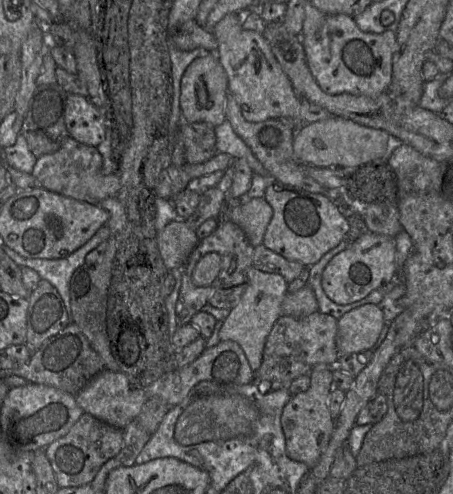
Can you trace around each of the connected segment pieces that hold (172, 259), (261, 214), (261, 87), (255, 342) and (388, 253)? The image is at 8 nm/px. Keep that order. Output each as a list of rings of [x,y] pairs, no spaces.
[[[176,219],[157,233],[158,248],[167,270],[180,268],[197,246],[196,231],[183,219]]]
[[[247,198],[237,207],[227,207],[224,203],[224,211],[220,219],[228,219],[239,226],[246,234],[252,246],[263,243],[264,234],[272,219],[273,209],[264,199]]]
[[[242,14],[226,15],[214,27],[213,35],[217,40],[216,56],[228,78],[228,91],[235,97],[245,120],[263,122],[289,118],[312,123],[333,116],[326,109],[310,103],[294,91],[263,35],[243,28]]]
[[[250,267],[246,273],[247,287],[239,302],[231,309],[219,331],[219,340],[237,342],[243,349],[250,367],[256,371],[262,362],[266,339],[281,314],[287,293],[287,281],[279,274],[265,273]]]
[[[364,232],[345,250],[335,255],[325,267],[321,284],[325,294],[339,305],[351,304],[367,297],[397,277],[395,238]]]

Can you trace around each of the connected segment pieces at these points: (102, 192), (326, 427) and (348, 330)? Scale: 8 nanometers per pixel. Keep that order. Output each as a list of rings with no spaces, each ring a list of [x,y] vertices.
[[[67,136],[57,151],[37,158],[31,174],[43,189],[98,205],[97,202],[116,196],[121,188],[119,176],[103,174],[102,166],[102,155],[95,146],[86,145]]]
[[[315,365],[309,373],[311,379],[309,388],[292,395],[281,414],[287,455],[293,460],[304,462],[310,469],[320,459],[335,428],[335,419],[329,410],[329,396],[333,389],[332,367],[336,366]]]
[[[364,304],[349,311],[338,320],[336,345],[339,354],[371,349],[384,324],[379,305]]]

